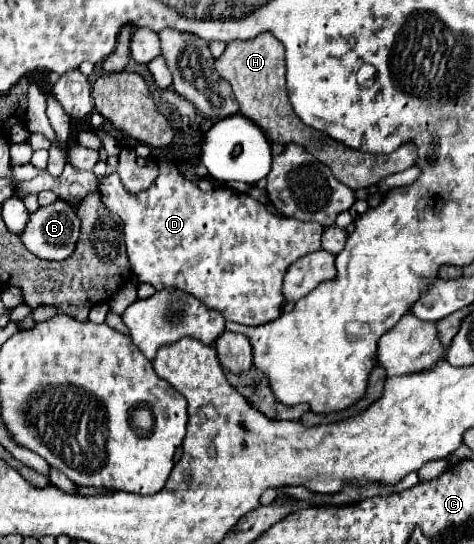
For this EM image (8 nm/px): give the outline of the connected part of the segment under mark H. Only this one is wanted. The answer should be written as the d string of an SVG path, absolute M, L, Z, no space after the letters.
M261 33L255 41L231 41L227 45L223 57L215 61L215 69L221 79L229 81L233 87L235 99L239 103L241 115L247 119L255 121L263 133L269 137L273 143L297 143L301 145L307 153L311 153L317 161L327 165L333 175L347 187L361 189L361 187L371 187L377 185L383 177L405 171L407 167L415 165L417 159L417 149L413 143L407 143L393 151L391 155L371 155L371 153L361 153L345 147L343 143L337 143L323 133L307 127L293 111L289 97L287 97L287 87L285 87L285 65L283 65L283 45L271 37L271 33Z

